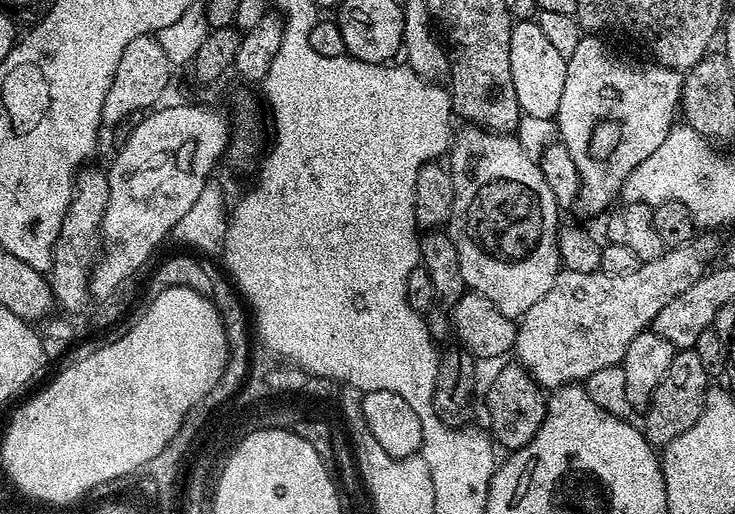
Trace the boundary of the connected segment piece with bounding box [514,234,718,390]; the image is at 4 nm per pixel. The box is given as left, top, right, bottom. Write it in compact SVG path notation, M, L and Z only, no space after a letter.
M697 235L691 244L683 244L677 248L669 248L658 258L643 261L638 266L638 270L634 270L630 274L606 274L602 271L574 273L562 270L554 278L554 286L550 286L550 290L546 290L546 294L542 294L542 298L538 298L538 302L534 302L534 306L530 306L530 310L526 310L526 314L519 317L516 330L516 347L514 349L515 359L536 379L536 383L545 390L555 390L561 388L563 384L584 382L587 381L590 374L594 374L594 370L602 370L606 366L612 366L614 364L623 365L624 355L626 354L626 349L630 347L630 342L634 342L634 338L637 334L645 331L645 329L651 325L652 319L658 314L658 310L662 310L662 306L666 306L666 302L674 302L674 298L678 294L682 294L682 290L689 288L699 276L704 275L706 269L709 267L708 260L714 259L715 256L717 259L718 248L716 252L716 240L712 236L715 235Z

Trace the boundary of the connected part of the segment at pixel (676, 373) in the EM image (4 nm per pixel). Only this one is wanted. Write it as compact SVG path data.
M677 351L676 357L670 362L670 370L666 370L662 382L658 382L652 400L643 413L642 428L650 443L653 446L667 446L674 442L674 438L678 438L678 434L686 434L686 430L690 430L690 426L694 426L702 414L709 387L710 378L696 351Z

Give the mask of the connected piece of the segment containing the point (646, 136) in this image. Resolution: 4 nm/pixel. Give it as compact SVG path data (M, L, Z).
M596 34L581 35L574 54L567 57L568 73L566 74L566 87L562 89L562 102L558 102L558 110L554 117L554 123L558 129L559 143L567 146L570 150L570 158L574 158L574 166L578 166L578 178L580 179L578 208L581 208L588 216L596 216L599 212L601 214L607 213L617 203L620 187L626 182L626 178L630 178L630 174L634 174L634 170L638 166L642 166L642 162L646 162L646 158L650 158L650 154L654 154L654 150L658 150L658 146L662 146L666 134L670 134L670 130L677 123L678 109L680 107L680 91L684 85L684 76L672 68L667 68L655 62L631 64L628 60L619 60L600 40L603 39Z

